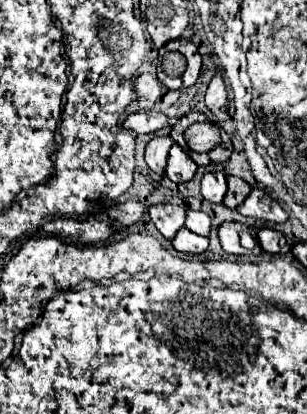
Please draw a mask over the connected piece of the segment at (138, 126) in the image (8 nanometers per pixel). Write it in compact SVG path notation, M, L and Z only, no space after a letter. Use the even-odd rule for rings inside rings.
M133 112L125 118L123 126L137 134L153 134L167 126L167 116L163 112Z

